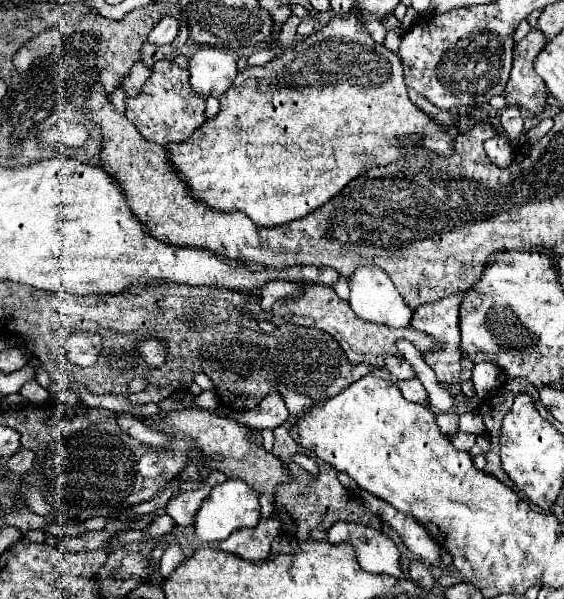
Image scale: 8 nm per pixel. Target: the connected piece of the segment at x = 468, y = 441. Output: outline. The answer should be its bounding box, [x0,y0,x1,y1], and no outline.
[452,432,476,452]

